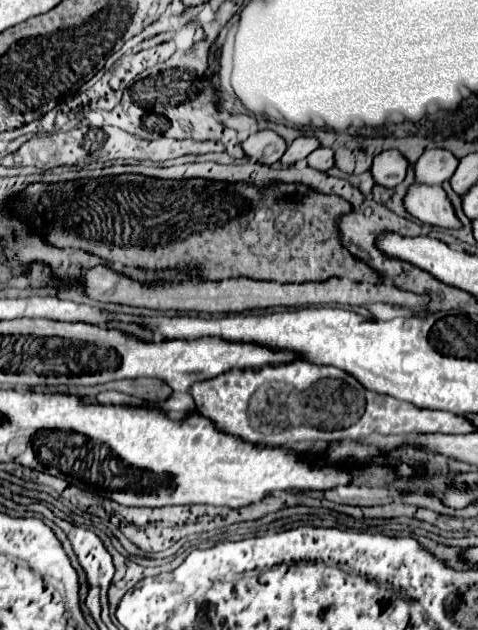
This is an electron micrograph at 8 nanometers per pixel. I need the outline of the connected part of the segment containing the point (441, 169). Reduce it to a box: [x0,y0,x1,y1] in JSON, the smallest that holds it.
[414,148,458,184]

